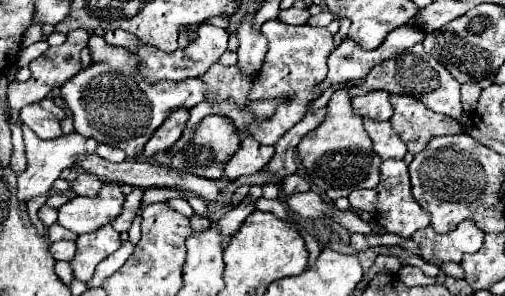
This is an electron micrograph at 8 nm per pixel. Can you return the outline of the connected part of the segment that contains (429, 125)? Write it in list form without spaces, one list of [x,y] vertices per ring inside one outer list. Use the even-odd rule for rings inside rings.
[[[390,95],[390,103],[394,107],[394,115],[390,119],[392,129],[400,135],[412,155],[420,153],[432,137],[462,131],[456,119],[426,109],[410,95]]]

